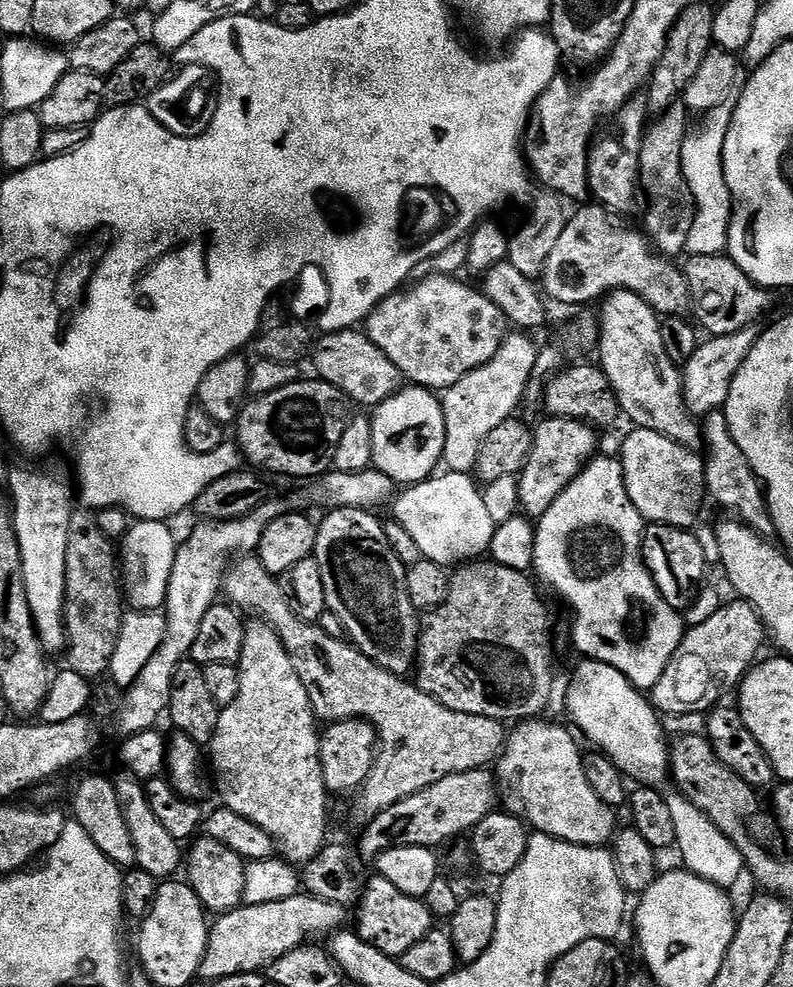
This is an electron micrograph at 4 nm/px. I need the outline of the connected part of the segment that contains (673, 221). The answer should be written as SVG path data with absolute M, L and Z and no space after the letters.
M677 102L664 109L649 123L642 142L640 159L640 190L642 212L644 208L643 231L651 245L661 256L669 258L685 255L690 230L696 224L696 203L682 174L682 146L688 137L690 113L683 103Z

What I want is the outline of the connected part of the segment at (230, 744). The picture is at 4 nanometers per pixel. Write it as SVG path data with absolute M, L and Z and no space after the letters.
M259 618L247 621L239 662L240 685L238 698L220 710L218 730L210 745L212 772L220 791L223 807L250 818L254 826L262 826L273 838L279 855L288 864L303 866L310 862L326 845L328 836L328 799L330 793L322 778L320 765L320 732L318 717L306 688L290 662L286 646L275 630Z

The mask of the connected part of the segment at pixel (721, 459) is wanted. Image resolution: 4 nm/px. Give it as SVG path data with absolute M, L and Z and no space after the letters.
M723 411L710 412L702 420L702 444L708 454L703 457L707 495L712 496L741 524L754 530L760 536L772 538L776 536L774 518L768 509L766 489L754 474L750 462L746 462L746 454L738 450L738 442L730 434L730 426L726 422Z

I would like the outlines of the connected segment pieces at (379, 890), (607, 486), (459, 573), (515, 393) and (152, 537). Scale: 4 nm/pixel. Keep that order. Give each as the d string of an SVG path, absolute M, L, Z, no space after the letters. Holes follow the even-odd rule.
M376 874L373 877L372 881L368 880L363 885L360 901L355 905L354 931L382 954L400 958L432 932L432 912L424 905L426 903L423 899L404 894L384 876Z
M597 455L587 461L584 467L580 469L580 473L570 482L570 486L566 486L566 490L562 490L562 494L558 494L558 498L550 506L550 510L546 510L538 517L538 523L535 525L536 537L534 538L532 568L537 577L540 575L572 607L572 640L576 643L577 650L581 652L579 655L590 660L606 662L610 666L614 666L614 670L621 672L633 687L639 690L650 690L658 682L658 678L662 678L662 674L669 671L672 655L676 653L684 637L686 623L684 624L683 618L680 617L683 615L677 609L670 607L662 598L662 594L658 594L658 586L654 586L654 578L650 578L648 567L644 564L642 538L644 537L646 521L635 509L634 503L630 500L630 495L627 494L626 482L623 480L622 464L619 459L612 457L611 460L608 456L599 456ZM626 614L628 614L628 640L626 640L624 626L622 626L622 616L626 616Z
M480 558L475 562L465 563L451 573L446 602L442 602L437 608L431 609L425 615L428 617L423 617L420 626L418 671L415 673L417 676L414 676L414 680L423 692L430 694L438 702L442 702L442 706L455 712L478 714L501 722L509 722L508 720L523 722L539 717L543 713L540 711L547 706L548 699L552 696L552 624L548 621L547 606L540 601L540 596L536 593L535 586L532 585L533 577L531 575L528 577L528 575L527 571L519 572L518 570L510 570L510 566L495 564L490 558Z
M516 330L502 342L498 354L490 358L482 366L470 370L454 386L443 389L444 425L446 426L446 442L444 443L443 463L453 472L471 473L476 467L478 450L482 442L502 422L517 415L516 407L525 399L526 389L538 351L538 344L531 340L531 335Z
M136 520L124 535L118 548L118 563L122 573L122 592L129 609L152 612L163 609L166 590L170 586L170 570L174 570L174 558L178 536L168 529L162 520Z

